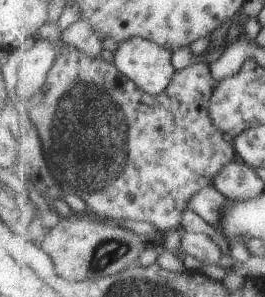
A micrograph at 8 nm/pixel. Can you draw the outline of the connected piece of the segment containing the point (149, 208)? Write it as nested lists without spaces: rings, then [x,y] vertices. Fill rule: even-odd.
[[[62,43],[62,48],[53,56],[42,58],[37,63],[38,68],[42,73],[48,75],[44,85],[36,92],[36,96],[32,96],[31,117],[35,122],[38,133],[41,135],[43,141],[43,151],[47,163],[50,167],[50,172],[58,179],[58,184],[62,188],[62,192],[70,195],[77,194],[77,196],[85,201],[85,204],[90,213],[94,216],[106,220],[113,220],[114,222],[121,220],[130,220],[136,222],[149,222],[154,229],[162,234],[167,234],[172,229],[180,229],[182,224],[182,214],[184,210],[190,209],[190,200],[192,196],[196,196],[202,188],[213,184],[214,176],[230,162],[236,158],[235,146],[232,146],[220,128],[216,128],[216,124],[210,118],[210,102],[214,94],[215,88],[218,86],[212,72],[210,72],[210,65],[208,63],[198,62],[177,70],[174,74],[172,84],[162,92],[162,94],[152,95],[145,90],[138,88],[138,85],[117,69],[117,66],[110,62],[110,60],[103,60],[103,58],[92,59],[86,55],[82,50],[77,50],[72,45]]]

